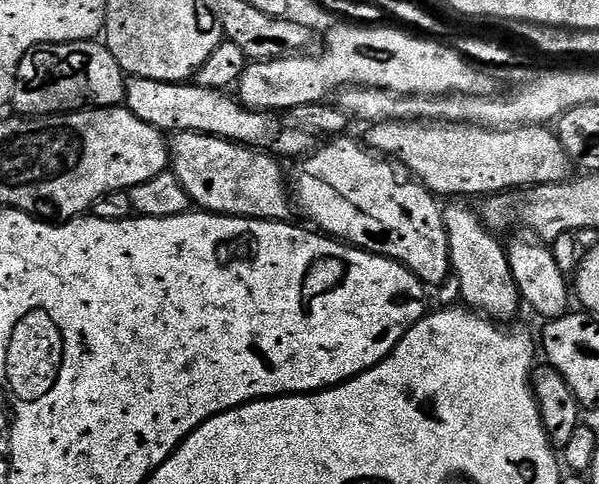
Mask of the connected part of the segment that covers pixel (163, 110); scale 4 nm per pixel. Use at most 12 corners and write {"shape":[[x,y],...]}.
{"shape":[[128,78],[125,106],[195,131],[291,161],[313,139],[227,91]]}

